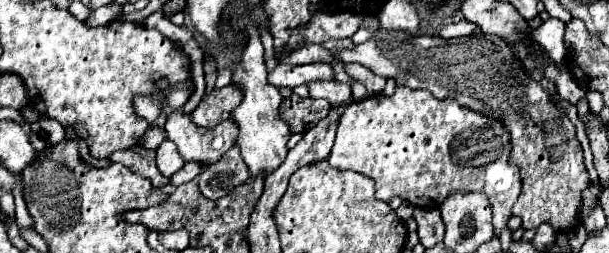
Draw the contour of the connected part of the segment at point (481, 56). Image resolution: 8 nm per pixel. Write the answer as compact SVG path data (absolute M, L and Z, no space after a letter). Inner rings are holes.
M376 31L372 41L356 45L352 51L336 53L342 61L354 61L372 69L380 77L392 77L398 85L426 89L436 99L456 99L460 105L502 121L510 133L510 163L520 169L522 191L512 207L512 215L522 219L524 229L548 223L558 233L572 233L580 225L582 191L590 187L584 153L576 137L576 127L554 101L554 97L534 81L512 47L498 35L472 33L458 39L410 37L402 31Z

